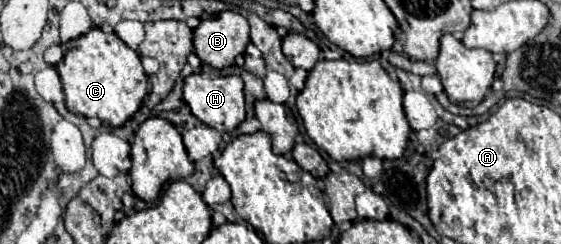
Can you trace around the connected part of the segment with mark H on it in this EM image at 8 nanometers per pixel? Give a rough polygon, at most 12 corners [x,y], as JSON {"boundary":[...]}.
{"boundary":[[191,74],[183,98],[219,132],[245,120],[243,80]]}

